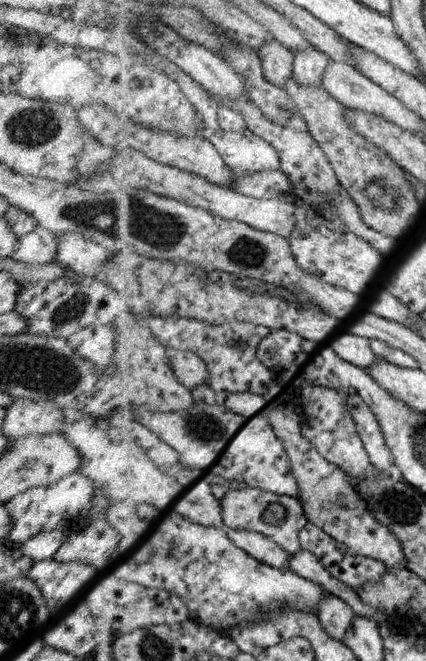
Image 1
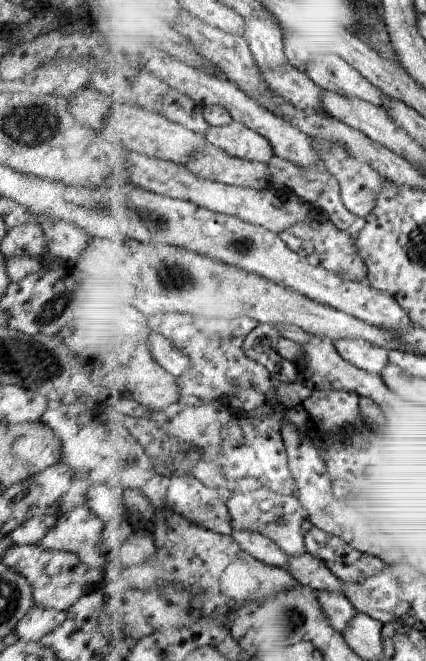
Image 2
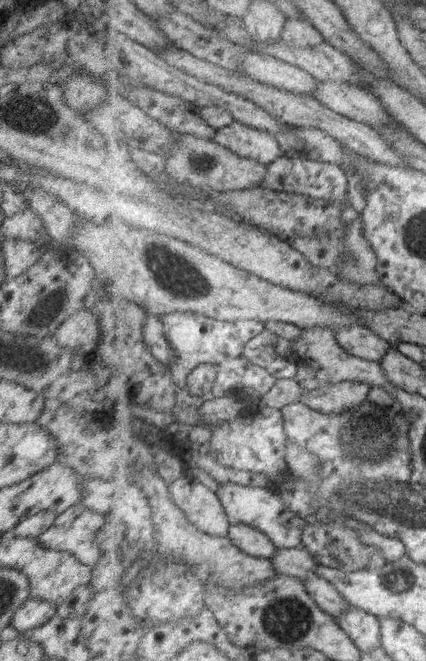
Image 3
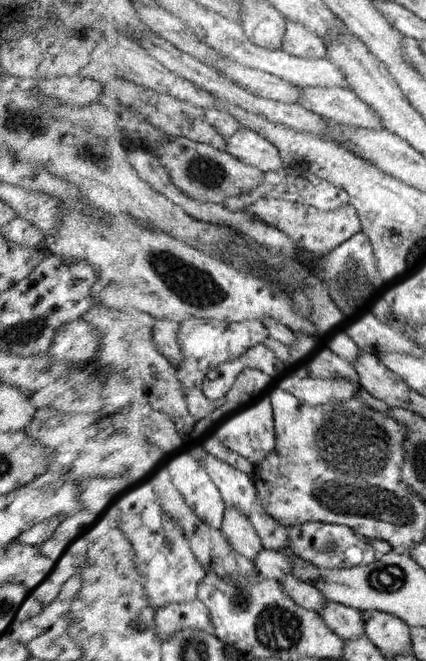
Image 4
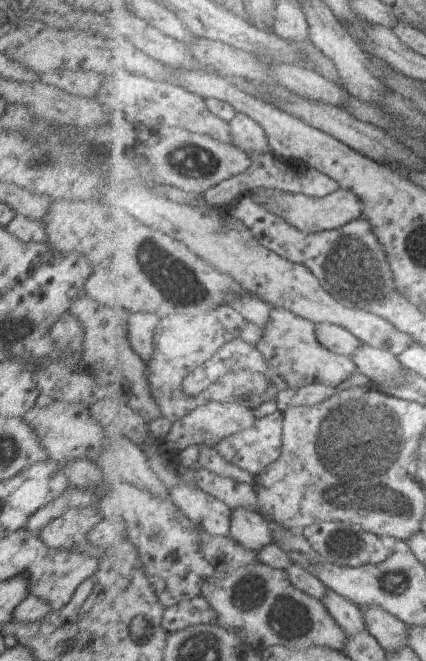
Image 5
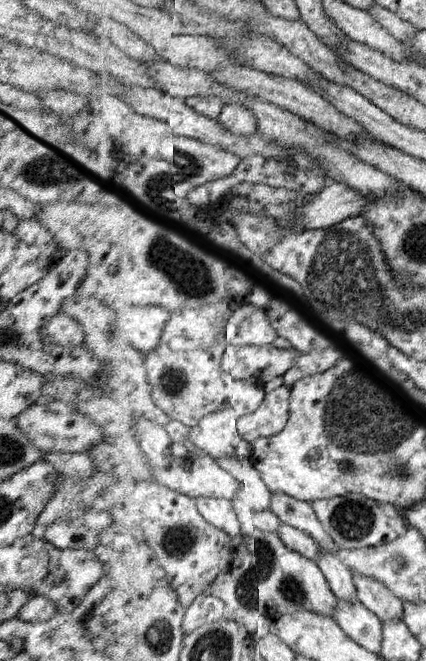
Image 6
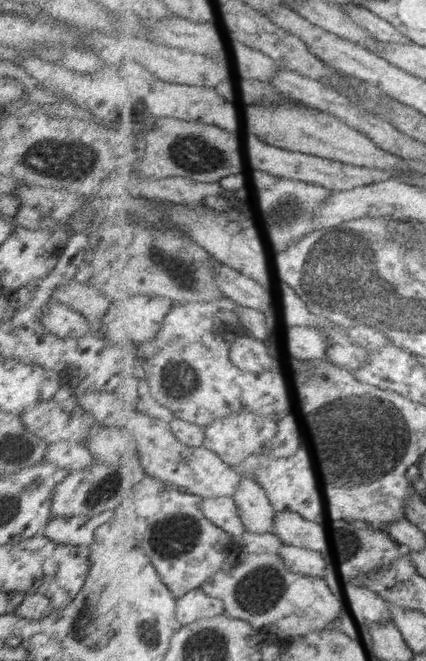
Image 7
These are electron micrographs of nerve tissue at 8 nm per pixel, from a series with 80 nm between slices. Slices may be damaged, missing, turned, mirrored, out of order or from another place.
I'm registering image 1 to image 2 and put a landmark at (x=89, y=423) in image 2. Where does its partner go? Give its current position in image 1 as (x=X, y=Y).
(x=100, y=433)

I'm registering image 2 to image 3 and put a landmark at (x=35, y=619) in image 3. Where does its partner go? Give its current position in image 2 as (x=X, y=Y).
(x=38, y=623)

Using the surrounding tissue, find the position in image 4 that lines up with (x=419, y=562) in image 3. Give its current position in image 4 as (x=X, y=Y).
(x=408, y=561)

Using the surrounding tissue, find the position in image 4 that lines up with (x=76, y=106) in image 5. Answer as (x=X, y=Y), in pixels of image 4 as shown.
(x=70, y=107)

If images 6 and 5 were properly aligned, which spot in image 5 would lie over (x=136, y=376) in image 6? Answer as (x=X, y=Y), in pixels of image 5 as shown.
(x=130, y=376)

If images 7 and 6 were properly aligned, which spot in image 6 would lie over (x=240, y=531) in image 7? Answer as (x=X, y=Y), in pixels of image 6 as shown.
(x=237, y=529)

